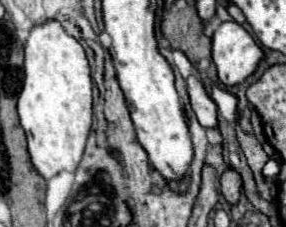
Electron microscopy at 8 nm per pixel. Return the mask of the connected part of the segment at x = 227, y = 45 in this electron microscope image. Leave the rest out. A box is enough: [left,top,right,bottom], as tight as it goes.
[213,21,263,85]

